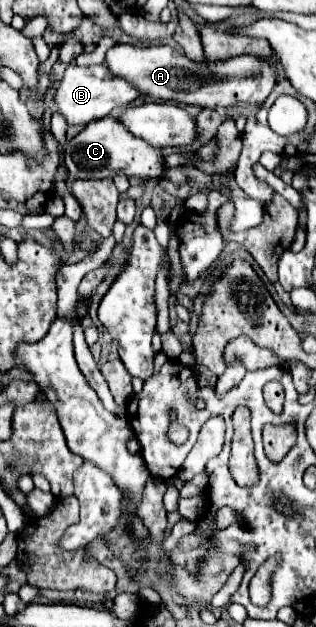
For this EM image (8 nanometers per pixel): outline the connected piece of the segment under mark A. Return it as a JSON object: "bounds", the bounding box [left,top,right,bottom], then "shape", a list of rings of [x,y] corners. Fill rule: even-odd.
{"bounds":[105,45,277,119],"shape":[[[113,45],[105,55],[105,67],[117,79],[133,83],[141,95],[149,95],[161,101],[181,101],[199,107],[211,107],[219,115],[231,119],[255,115],[277,79],[267,61],[251,55],[241,55],[221,63],[193,63],[189,57],[167,45]]]}

